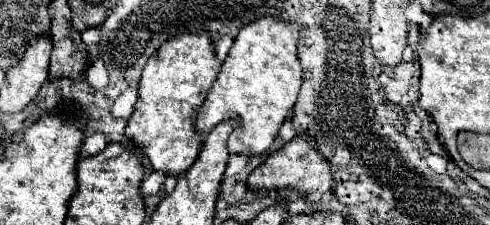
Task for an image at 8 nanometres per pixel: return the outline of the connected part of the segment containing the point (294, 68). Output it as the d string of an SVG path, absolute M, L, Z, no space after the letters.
M264 16L244 26L218 72L198 116L194 130L208 134L224 120L236 120L238 128L228 138L228 154L262 156L274 142L280 126L290 116L302 84L302 68L296 58L298 24Z

